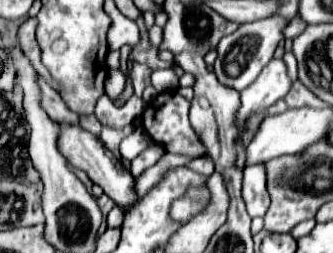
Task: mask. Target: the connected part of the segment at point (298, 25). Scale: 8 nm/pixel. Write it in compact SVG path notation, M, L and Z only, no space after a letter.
M296 16L296 18L290 20L290 24L286 26L286 30L284 30L284 38L296 38L300 32L306 30L306 26L308 26L308 24L304 24L304 20Z

